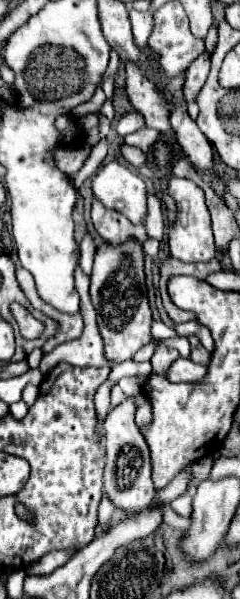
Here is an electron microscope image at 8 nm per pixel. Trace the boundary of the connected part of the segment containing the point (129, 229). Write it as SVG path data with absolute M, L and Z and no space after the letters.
M93 198L93 204L91 204L91 220L93 220L97 234L105 242L123 244L129 236L137 236L141 242L147 240L143 226L139 226L139 230L135 230L133 224L123 214L105 208L97 198Z

